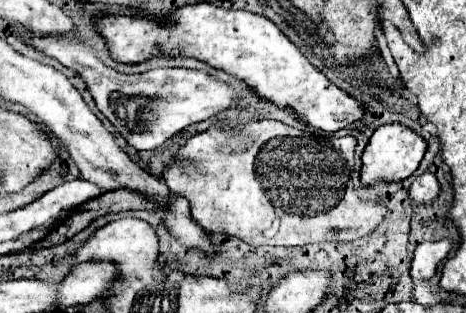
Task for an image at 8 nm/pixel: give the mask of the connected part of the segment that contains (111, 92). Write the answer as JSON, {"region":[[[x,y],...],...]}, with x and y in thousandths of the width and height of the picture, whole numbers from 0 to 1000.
{"region":[[[82,118],[69,131],[69,144],[94,176],[129,195],[137,214],[167,227],[189,265],[189,284],[210,348],[245,393],[253,425],[262,425],[266,444],[296,482],[335,476],[403,399],[451,380],[511,329],[511,297],[498,284],[498,272],[459,252],[442,227],[361,214],[326,220],[318,233],[270,240],[223,208],[193,144],[163,137],[159,125]]]}

